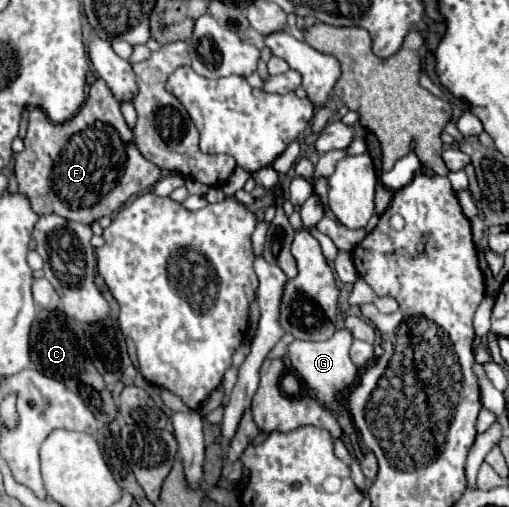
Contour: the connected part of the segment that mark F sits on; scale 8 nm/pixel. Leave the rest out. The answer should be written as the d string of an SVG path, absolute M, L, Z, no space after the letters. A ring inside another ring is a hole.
M100 77L90 85L90 93L82 109L64 123L52 123L38 107L30 109L30 123L24 143L26 149L16 155L16 179L20 193L28 195L32 209L38 215L58 213L70 221L92 223L104 215L114 215L126 199L144 189L150 189L162 177L160 169L152 161L144 159L144 155L140 155L140 151L136 149L132 131L120 111L120 103Z

